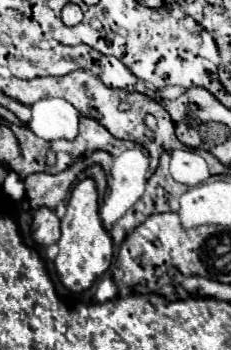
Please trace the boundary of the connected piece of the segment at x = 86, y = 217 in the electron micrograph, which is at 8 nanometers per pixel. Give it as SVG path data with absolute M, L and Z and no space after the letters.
M91 177L79 181L71 191L67 213L61 219L61 239L57 245L59 245L59 255L55 257L55 269L61 283L69 291L79 293L89 289L91 283L109 269L113 257L113 241L99 217L99 195L97 195L97 185Z

